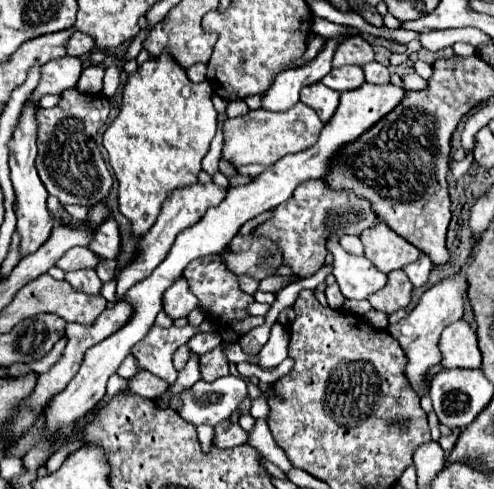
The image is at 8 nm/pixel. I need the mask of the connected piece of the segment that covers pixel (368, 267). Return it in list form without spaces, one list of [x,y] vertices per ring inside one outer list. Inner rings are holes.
[[[337,241],[327,243],[327,251],[333,255],[333,275],[347,299],[367,299],[387,283],[387,275],[381,273],[369,259],[347,253]]]

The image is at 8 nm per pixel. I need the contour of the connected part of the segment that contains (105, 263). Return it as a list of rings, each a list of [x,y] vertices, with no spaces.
[[[101,259],[101,267],[97,267],[97,275],[101,281],[111,281],[117,273],[117,263],[113,259]]]

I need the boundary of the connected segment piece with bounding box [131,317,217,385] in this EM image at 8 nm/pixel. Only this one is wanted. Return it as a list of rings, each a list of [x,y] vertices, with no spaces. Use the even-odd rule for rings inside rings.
[[[207,317],[199,327],[171,325],[169,329],[161,329],[157,325],[153,325],[149,329],[149,333],[133,347],[131,355],[135,357],[139,369],[145,369],[145,371],[165,379],[169,385],[173,385],[177,379],[177,371],[175,371],[171,359],[173,359],[173,353],[177,351],[177,347],[185,345],[197,333],[215,331],[215,329],[217,327],[213,327],[211,317]]]

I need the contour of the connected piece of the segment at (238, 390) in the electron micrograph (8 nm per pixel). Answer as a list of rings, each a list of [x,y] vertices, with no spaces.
[[[221,377],[213,383],[197,381],[191,389],[179,395],[181,407],[177,415],[191,425],[211,425],[229,419],[229,415],[247,397],[247,385],[239,377]]]

